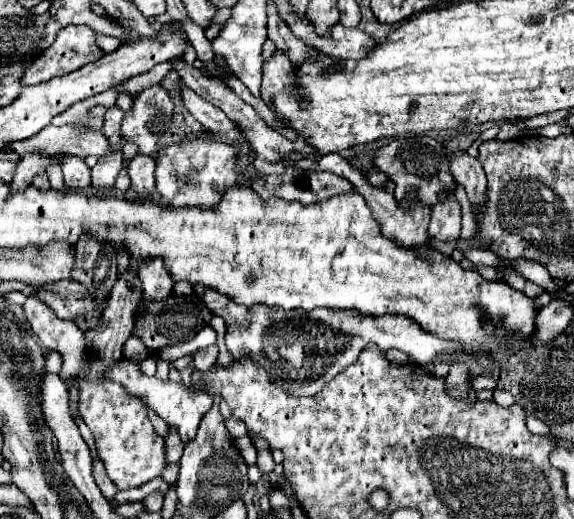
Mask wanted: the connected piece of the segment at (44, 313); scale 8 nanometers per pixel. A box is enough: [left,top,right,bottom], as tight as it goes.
[24,299,88,381]

